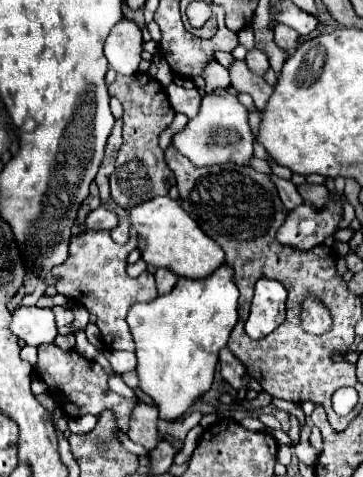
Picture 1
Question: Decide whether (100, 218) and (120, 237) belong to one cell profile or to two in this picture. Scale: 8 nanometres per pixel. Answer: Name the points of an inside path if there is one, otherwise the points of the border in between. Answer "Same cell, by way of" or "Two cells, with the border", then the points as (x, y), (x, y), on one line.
Two cells, with the border (101, 206), (111, 211), (112, 214), (116, 215), (116, 227), (110, 230)

